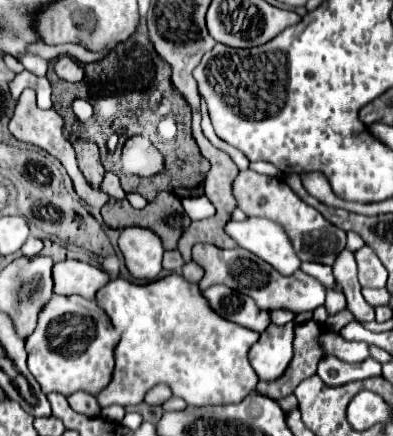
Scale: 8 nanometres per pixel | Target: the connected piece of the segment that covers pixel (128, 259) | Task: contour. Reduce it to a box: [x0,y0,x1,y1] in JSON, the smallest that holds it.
[119,228,165,280]

